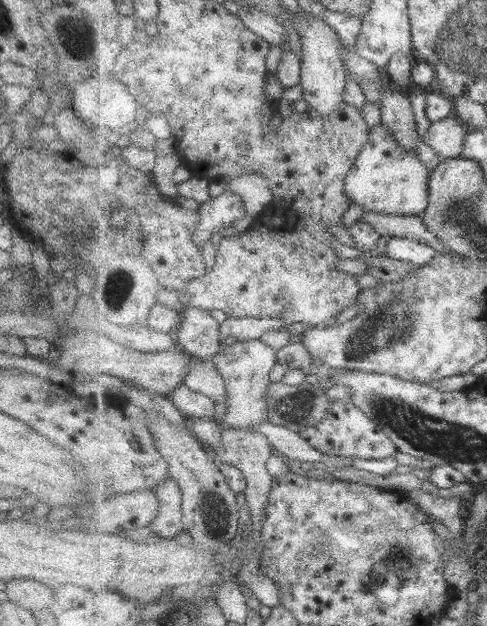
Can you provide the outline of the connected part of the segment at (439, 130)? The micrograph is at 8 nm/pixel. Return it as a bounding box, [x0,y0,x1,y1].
[423,115,469,160]

